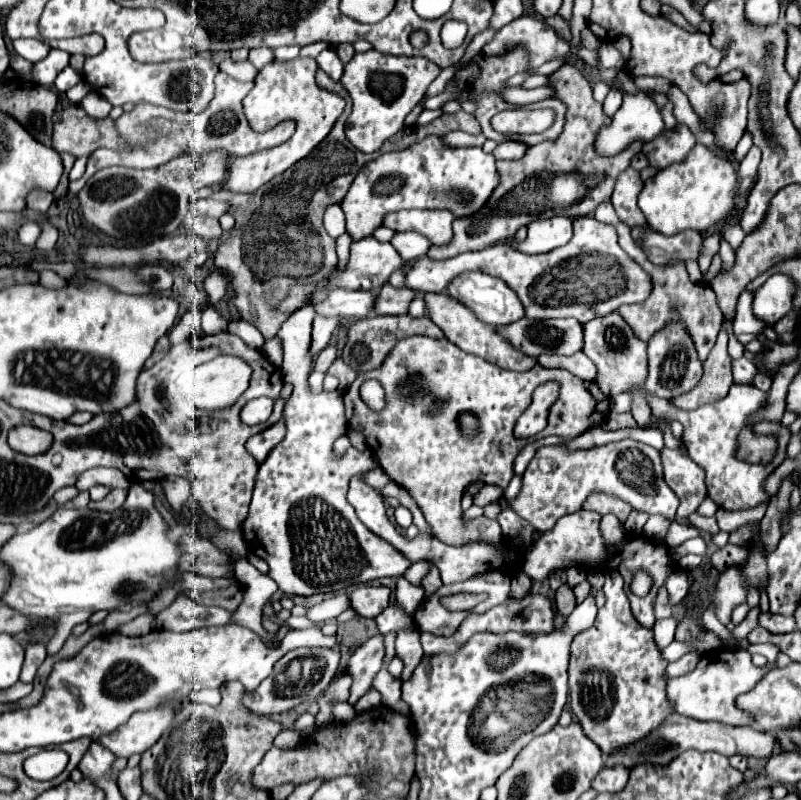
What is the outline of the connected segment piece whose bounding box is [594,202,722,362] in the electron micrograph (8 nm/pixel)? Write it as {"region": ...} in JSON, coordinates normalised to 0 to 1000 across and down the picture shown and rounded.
{"region":[[[752,253],[744,265],[742,265],[742,273],[749,275],[749,278],[757,278],[757,280],[767,280],[769,288],[772,288],[772,303],[777,308],[777,313],[792,323],[801,338],[806,338],[806,343],[811,343],[814,348],[814,368],[799,378],[799,380],[787,380],[787,383],[777,383],[772,390],[779,395],[779,400],[792,410],[794,420],[801,423],[801,425],[811,425],[811,420],[816,415],[821,415],[824,410],[831,408],[831,403],[841,395],[841,390],[836,385],[844,383],[846,388],[846,395],[851,398],[851,403],[856,405],[861,420],[866,423],[866,430],[869,430],[869,438],[871,438],[871,445],[874,450],[879,453],[891,433],[891,425],[896,420],[896,413],[901,408],[901,390],[894,380],[894,370],[889,365],[889,360],[884,355],[866,355],[859,350],[859,340],[856,340],[856,333],[851,328],[846,330],[831,330],[831,333],[819,333],[819,330],[811,330],[811,325],[806,323],[804,313],[797,310],[792,303],[789,303],[789,293],[787,293],[787,283],[782,283],[779,278],[772,275],[772,270],[767,268],[767,258],[762,253]]]}

